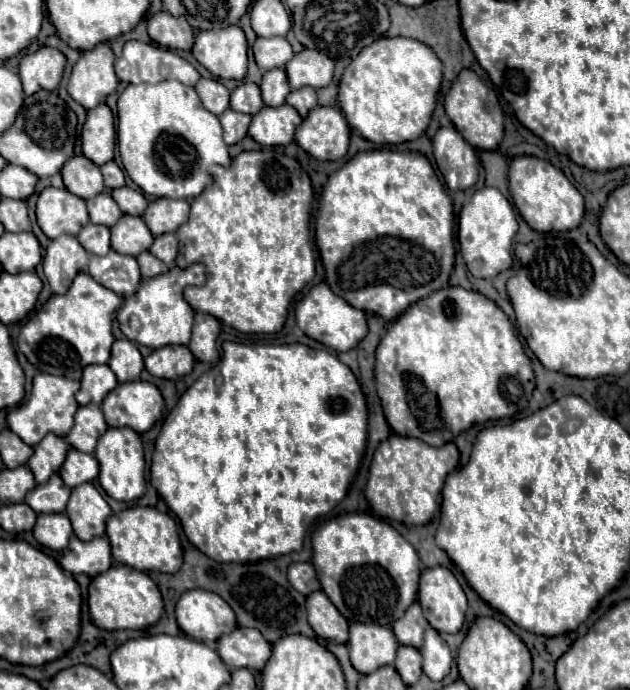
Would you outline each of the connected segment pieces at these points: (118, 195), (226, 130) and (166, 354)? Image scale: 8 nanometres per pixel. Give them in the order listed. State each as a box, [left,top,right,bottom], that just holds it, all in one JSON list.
[[111,187,147,215],[221,109,251,145],[145,345,193,379]]

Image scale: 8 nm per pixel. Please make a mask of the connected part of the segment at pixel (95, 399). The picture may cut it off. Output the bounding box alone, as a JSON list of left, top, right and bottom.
[75,365,117,405]

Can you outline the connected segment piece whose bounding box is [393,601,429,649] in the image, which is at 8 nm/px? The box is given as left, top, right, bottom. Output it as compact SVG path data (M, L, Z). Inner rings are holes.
M415 601L397 623L393 623L393 631L399 639L401 645L411 645L411 647L421 647L423 645L423 631L429 627L421 605Z

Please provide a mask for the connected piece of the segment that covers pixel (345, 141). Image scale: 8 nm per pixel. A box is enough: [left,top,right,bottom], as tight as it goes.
[295,107,349,161]

